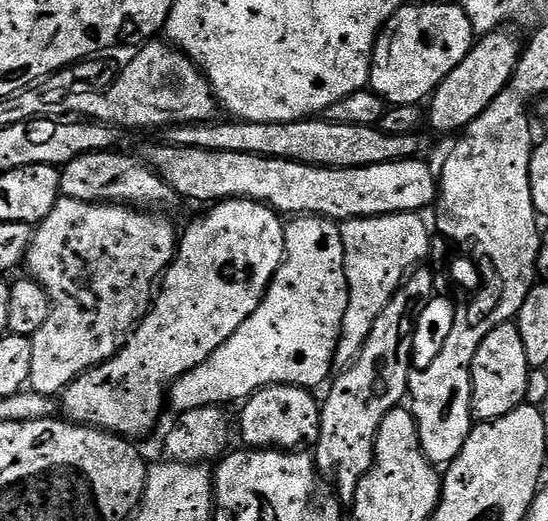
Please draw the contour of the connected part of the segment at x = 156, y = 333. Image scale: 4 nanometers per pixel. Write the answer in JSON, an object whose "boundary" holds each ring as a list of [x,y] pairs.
{"boundary":[[[225,199],[204,211],[207,212],[200,219],[188,225],[184,235],[182,232],[178,236],[175,259],[164,271],[147,316],[135,326],[127,344],[109,361],[89,369],[61,392],[62,414],[70,422],[124,437],[145,434],[158,421],[163,407],[165,411],[171,384],[189,373],[189,369],[197,369],[213,349],[221,349],[267,296],[287,251],[285,223],[280,212],[252,199]]]}

